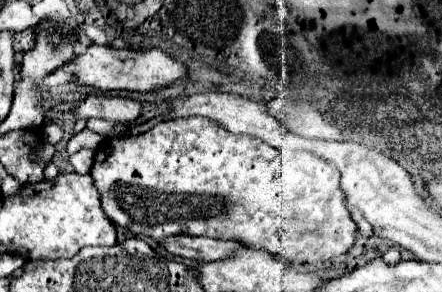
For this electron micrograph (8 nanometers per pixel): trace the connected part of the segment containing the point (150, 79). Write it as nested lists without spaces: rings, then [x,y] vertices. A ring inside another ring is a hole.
[[[88,45],[86,55],[76,55],[66,65],[60,67],[62,71],[72,75],[72,81],[84,87],[92,87],[98,91],[110,89],[128,89],[128,91],[152,91],[166,87],[186,75],[184,65],[176,63],[160,49],[148,51],[128,51],[128,49],[110,49],[106,45]]]

